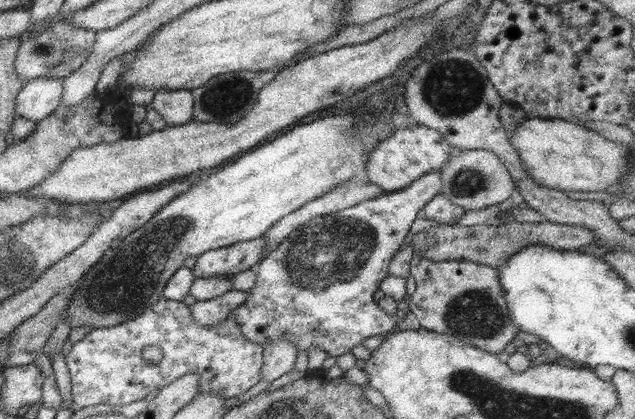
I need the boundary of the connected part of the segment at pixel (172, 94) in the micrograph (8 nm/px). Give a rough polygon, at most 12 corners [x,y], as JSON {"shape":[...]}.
{"shape":[[156,90],[150,103],[169,126],[192,121],[189,90]]}

